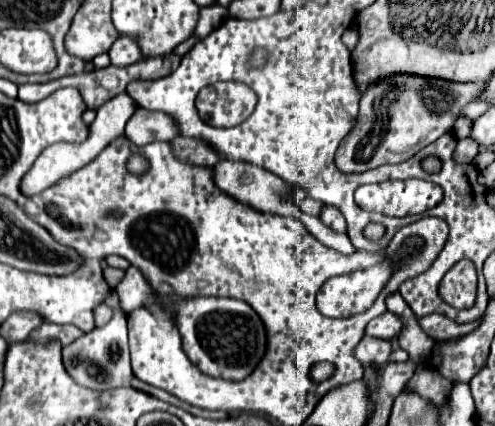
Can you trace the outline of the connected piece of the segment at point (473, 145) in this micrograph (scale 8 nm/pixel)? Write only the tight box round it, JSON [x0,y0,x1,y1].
[453,138,479,164]

